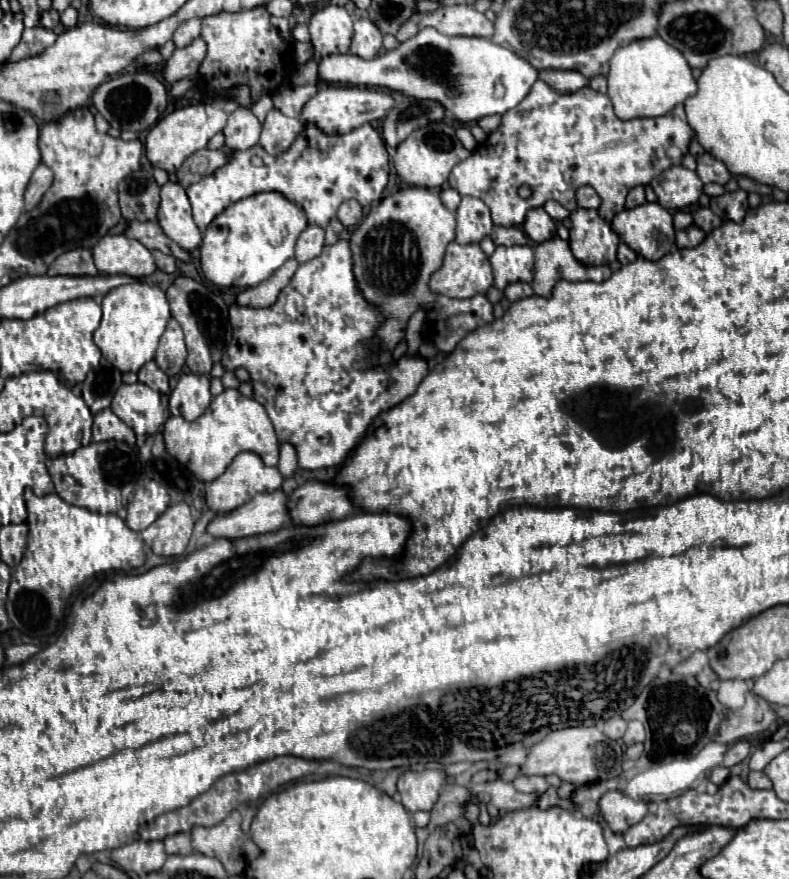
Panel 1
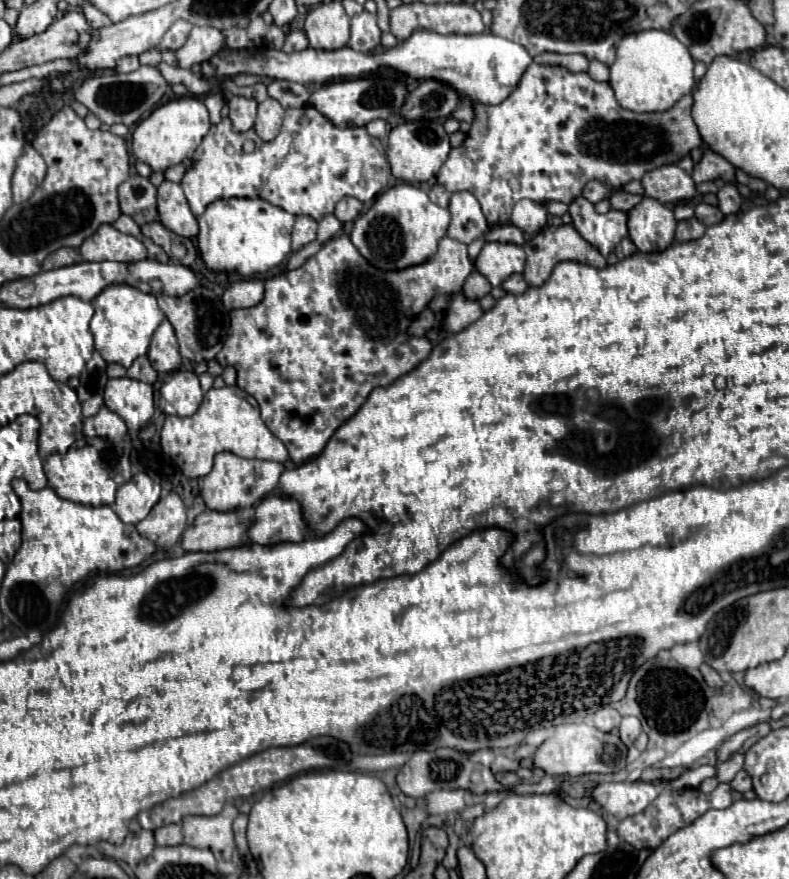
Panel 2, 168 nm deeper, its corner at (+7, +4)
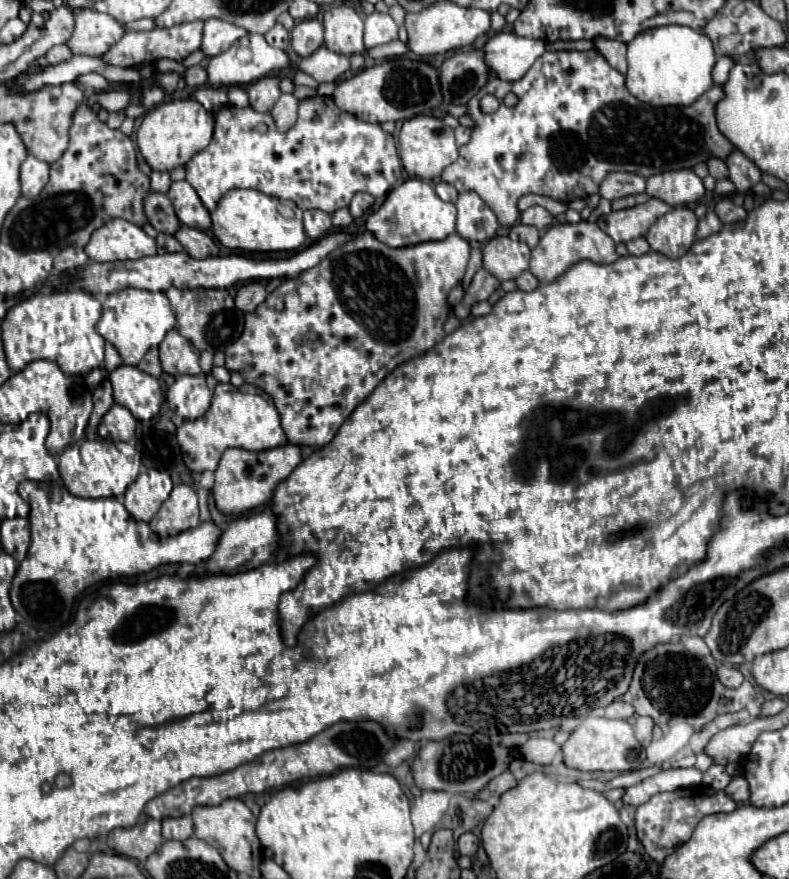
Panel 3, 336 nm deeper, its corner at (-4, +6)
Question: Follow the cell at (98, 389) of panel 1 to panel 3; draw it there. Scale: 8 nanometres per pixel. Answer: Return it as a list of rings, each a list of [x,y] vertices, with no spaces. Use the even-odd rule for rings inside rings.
[[[104,381],[100,387],[96,387],[96,391],[94,391],[92,399],[94,399],[94,409],[92,409],[92,415],[90,415],[88,425],[90,425],[92,429],[96,429],[96,427],[98,427],[98,423],[100,423],[100,419],[104,417],[104,413],[114,405],[110,381]]]

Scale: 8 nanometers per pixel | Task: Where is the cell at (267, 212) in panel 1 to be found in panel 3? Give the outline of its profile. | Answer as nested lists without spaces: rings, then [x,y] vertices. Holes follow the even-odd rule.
[[[256,189],[228,191],[212,213],[212,233],[228,249],[240,251],[296,251],[304,245],[306,233],[302,227],[302,209],[292,201],[282,201],[264,195]]]

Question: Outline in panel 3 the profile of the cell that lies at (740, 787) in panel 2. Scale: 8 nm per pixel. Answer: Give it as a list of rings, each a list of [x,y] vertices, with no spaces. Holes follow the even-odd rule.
[[[742,775],[732,777],[730,785],[728,785],[724,791],[726,791],[728,797],[732,797],[736,803],[746,803],[746,801],[748,801],[748,795],[750,795],[748,783],[746,783],[746,779],[744,779]]]

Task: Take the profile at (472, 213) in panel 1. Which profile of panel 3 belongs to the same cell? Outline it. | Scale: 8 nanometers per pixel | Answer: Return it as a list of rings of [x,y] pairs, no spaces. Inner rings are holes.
[[[472,191],[462,193],[456,201],[456,233],[468,241],[486,243],[498,231],[498,219],[492,209]]]

